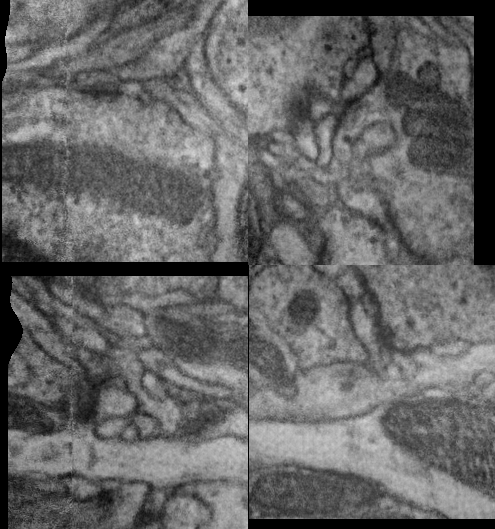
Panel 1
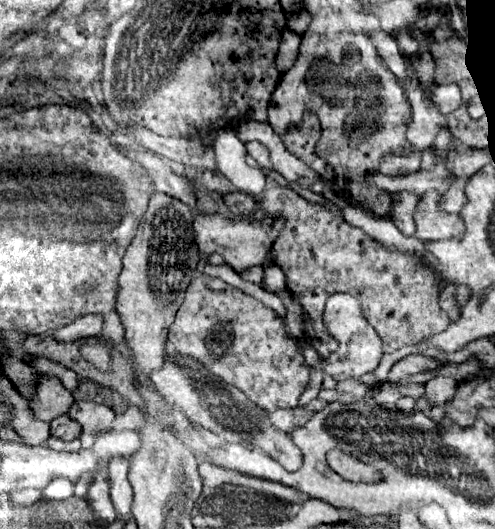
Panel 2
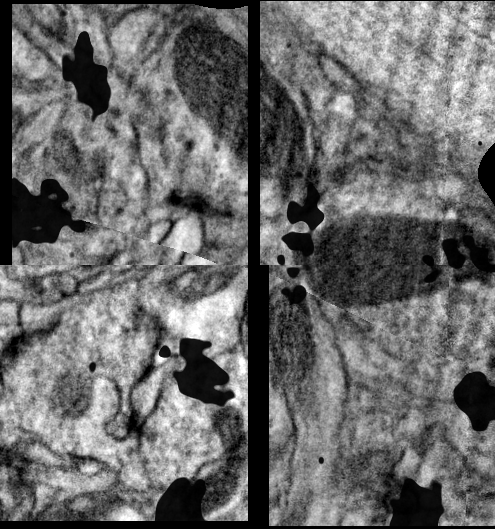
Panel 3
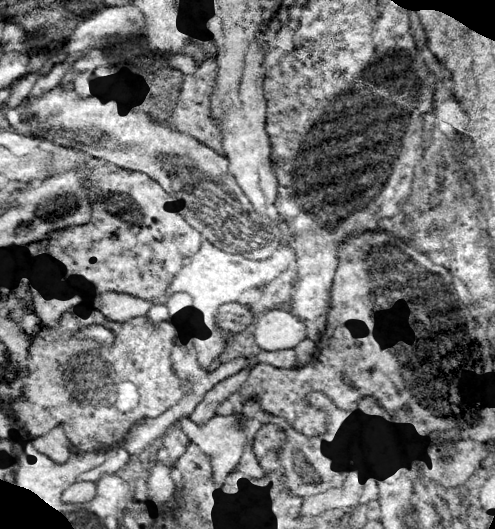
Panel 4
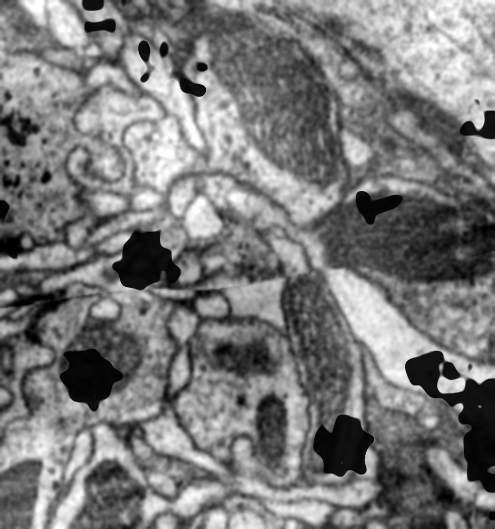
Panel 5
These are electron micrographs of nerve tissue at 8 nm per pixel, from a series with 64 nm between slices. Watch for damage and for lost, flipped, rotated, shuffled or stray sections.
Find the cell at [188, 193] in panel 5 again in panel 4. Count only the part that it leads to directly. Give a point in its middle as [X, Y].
[284, 358]

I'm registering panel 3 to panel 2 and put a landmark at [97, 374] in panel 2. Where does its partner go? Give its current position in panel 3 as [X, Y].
[366, 449]

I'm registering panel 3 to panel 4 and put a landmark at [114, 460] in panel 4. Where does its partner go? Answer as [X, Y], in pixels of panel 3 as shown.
[5, 330]

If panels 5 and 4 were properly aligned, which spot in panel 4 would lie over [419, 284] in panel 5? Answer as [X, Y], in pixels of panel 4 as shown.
[304, 137]

